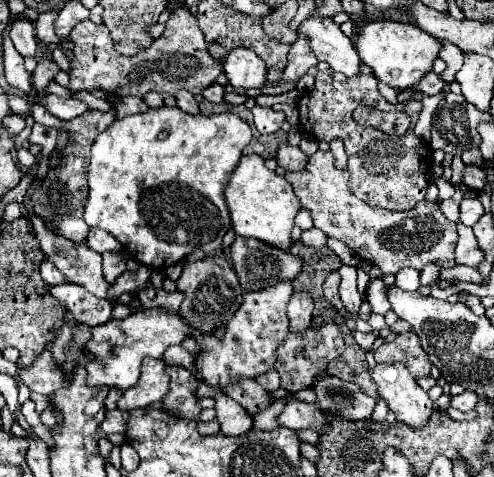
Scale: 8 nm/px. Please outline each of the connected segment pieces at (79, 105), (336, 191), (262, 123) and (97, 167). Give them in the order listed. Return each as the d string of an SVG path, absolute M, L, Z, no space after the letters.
M36 94L34 98L36 98L38 104L42 104L52 116L56 116L56 118L60 118L60 120L72 120L72 118L76 118L76 116L80 116L82 112L88 110L88 106L86 106L84 102L74 100L74 98L60 98L60 96L52 96L52 94L50 94L50 96L48 96L48 94L44 94L44 96Z
M320 150L308 158L302 172L286 172L286 180L294 186L302 206L310 210L314 226L324 234L342 240L354 254L358 254L358 258L372 262L382 272L396 274L406 266L422 270L430 262L438 262L444 268L456 266L456 224L446 220L438 202L424 200L406 212L384 210L354 198L348 190L348 178L350 174L346 170L334 166L334 156Z
M254 106L252 114L254 114L254 124L260 134L278 132L282 128L282 122L286 120L284 112L276 112L272 108L262 108L262 106Z
M162 106L144 114L116 118L92 144L88 166L90 196L84 208L84 220L90 228L110 232L124 244L134 260L152 268L168 268L184 260L194 250L212 254L222 246L222 238L230 228L230 212L224 198L228 178L242 158L242 150L252 140L252 128L236 114L190 116L180 108Z

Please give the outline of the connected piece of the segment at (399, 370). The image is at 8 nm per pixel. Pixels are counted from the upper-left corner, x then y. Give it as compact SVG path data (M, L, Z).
M376 364L370 376L378 384L378 394L388 402L398 422L410 428L424 428L434 410L428 394L416 384L404 364Z

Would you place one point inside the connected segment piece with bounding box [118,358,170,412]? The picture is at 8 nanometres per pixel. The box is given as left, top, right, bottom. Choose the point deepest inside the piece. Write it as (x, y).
(153, 385)

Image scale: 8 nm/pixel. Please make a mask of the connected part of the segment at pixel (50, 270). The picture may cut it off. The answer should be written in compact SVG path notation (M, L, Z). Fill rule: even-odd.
M44 260L44 262L40 264L40 276L42 276L50 286L66 282L64 276L62 276L62 272L60 272L52 262L48 262L48 260Z

